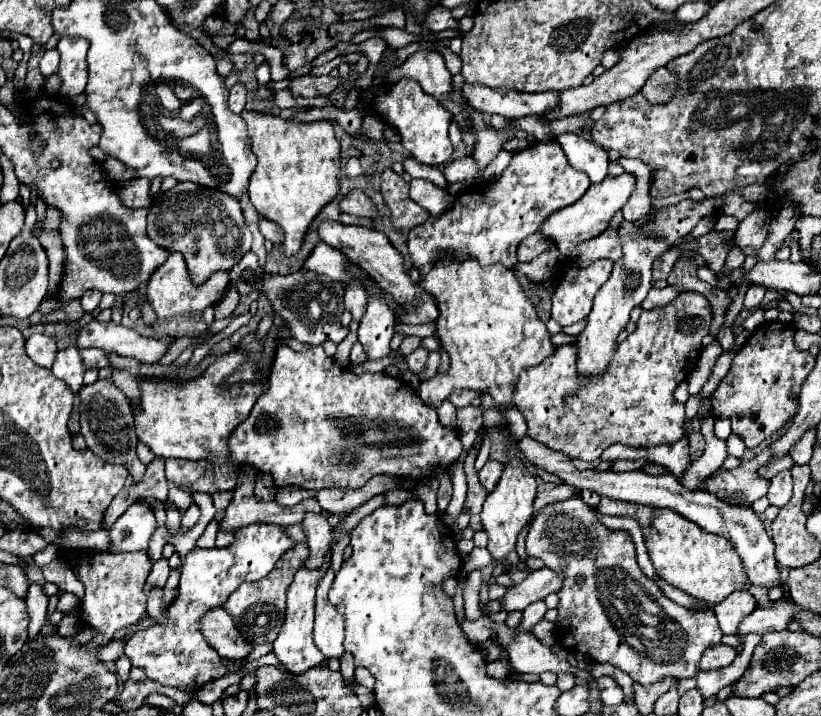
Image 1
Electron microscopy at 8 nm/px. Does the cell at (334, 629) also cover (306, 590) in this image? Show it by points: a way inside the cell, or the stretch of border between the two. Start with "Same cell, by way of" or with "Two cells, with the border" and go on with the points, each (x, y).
Two cells, with the border (326, 568), (326, 573), (319, 579), (317, 587), (313, 639), (316, 646), (327, 659)

